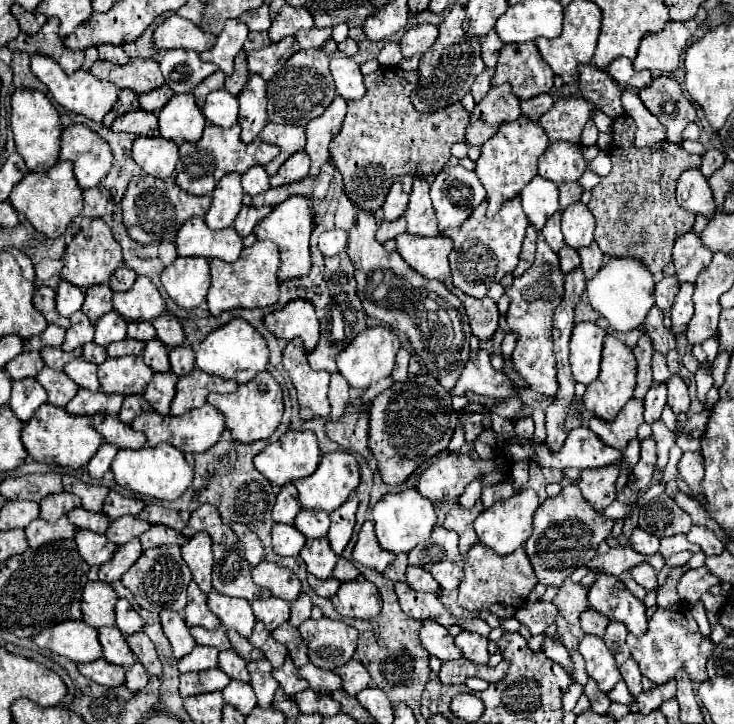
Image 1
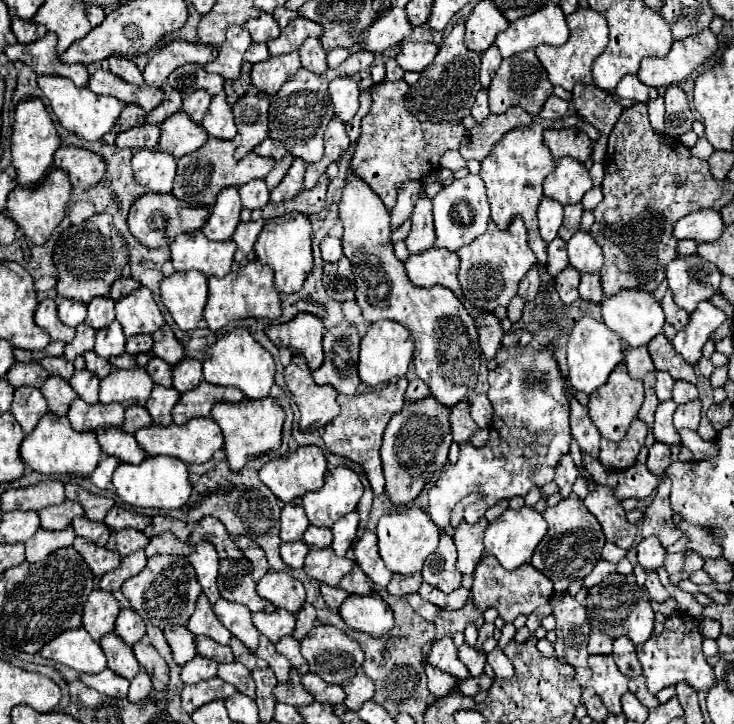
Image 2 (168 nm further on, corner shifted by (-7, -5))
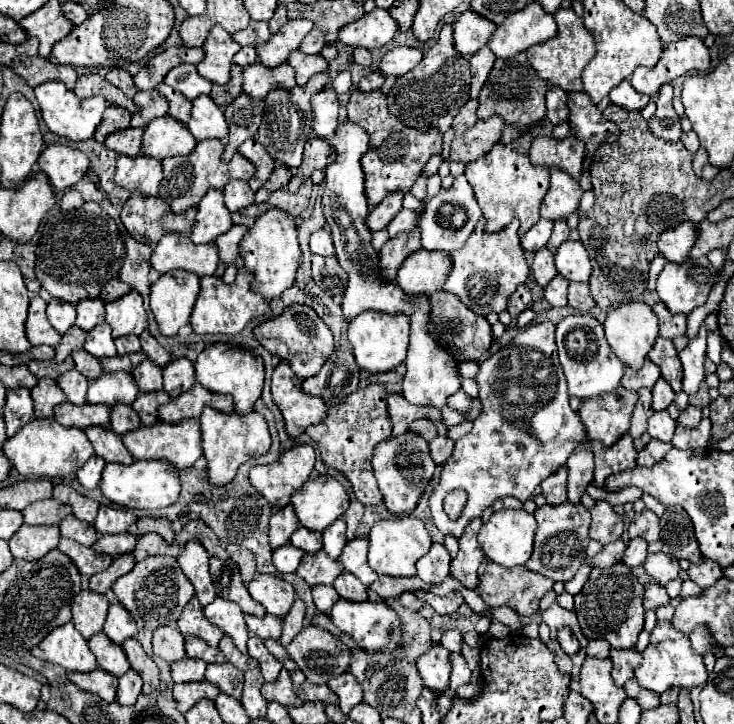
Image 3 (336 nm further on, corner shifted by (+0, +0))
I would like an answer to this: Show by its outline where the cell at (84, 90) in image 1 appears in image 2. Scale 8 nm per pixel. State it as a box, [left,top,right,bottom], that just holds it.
[38,75,124,141]

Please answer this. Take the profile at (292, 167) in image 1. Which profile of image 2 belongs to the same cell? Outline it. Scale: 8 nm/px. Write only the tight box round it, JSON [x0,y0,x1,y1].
[270,159,306,203]

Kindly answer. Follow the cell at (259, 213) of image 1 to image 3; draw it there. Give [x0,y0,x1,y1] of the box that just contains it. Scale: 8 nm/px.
[215,226,247,264]

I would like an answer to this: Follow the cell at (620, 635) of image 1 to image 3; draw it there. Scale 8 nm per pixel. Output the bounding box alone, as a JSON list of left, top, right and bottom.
[611,648,641,688]

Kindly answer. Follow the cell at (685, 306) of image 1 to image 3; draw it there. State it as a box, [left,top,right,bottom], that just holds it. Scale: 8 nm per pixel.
[679,338,705,396]

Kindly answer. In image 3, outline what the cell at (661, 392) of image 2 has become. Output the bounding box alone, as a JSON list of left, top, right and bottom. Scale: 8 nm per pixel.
[653,378,675,412]

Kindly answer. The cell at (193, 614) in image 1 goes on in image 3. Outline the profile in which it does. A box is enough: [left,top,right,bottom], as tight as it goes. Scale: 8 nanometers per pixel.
[177,598,223,646]

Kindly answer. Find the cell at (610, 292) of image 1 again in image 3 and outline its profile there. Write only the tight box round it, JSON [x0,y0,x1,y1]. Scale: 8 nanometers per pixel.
[605,302,659,370]

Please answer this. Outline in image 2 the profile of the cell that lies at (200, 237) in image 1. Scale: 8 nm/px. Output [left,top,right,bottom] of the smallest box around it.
[170,231,236,277]

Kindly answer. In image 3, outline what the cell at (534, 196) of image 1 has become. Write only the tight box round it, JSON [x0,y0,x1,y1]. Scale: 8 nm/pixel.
[521,218,553,252]

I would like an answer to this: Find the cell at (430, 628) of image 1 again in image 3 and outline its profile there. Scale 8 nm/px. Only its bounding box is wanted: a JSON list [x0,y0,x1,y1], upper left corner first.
[417,646,451,694]

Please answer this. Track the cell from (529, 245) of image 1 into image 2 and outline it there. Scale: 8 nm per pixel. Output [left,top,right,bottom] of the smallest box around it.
[518,265,540,303]

